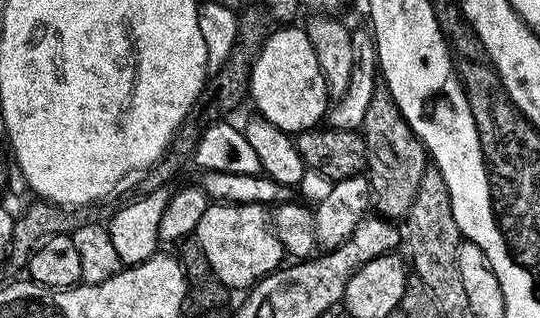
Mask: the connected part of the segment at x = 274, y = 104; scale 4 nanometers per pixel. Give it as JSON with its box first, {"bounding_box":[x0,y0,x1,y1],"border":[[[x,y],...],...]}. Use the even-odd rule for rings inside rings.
{"bounding_box":[249,29,331,136],"border":[[[304,29],[270,33],[254,64],[249,93],[251,102],[257,105],[256,113],[287,135],[300,136],[322,125],[331,109],[331,99],[319,68],[319,56],[315,56],[315,48]]]}

